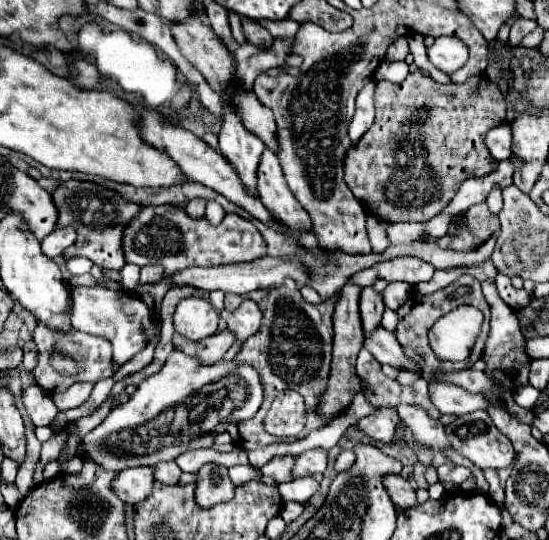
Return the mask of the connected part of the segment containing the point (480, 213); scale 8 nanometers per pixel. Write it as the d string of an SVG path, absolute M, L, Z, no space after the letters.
M473 205L467 211L467 225L461 225L459 233L451 237L443 237L437 241L441 249L455 249L455 251L471 251L483 245L493 233L497 233L499 221L495 215L489 213L487 205Z

